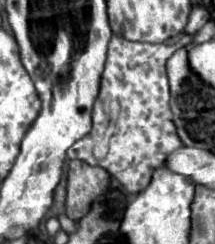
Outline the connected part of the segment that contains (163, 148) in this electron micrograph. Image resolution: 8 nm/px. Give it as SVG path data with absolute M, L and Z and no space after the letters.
M114 35L108 45L108 59L102 73L100 95L94 103L92 131L88 133L88 137L76 141L76 145L72 145L72 149L68 151L70 159L80 159L88 165L106 169L132 195L144 191L154 169L162 167L164 157L168 157L172 149L178 149L182 145L172 123L170 89L166 77L166 61L174 51L174 45L132 43L120 35Z

